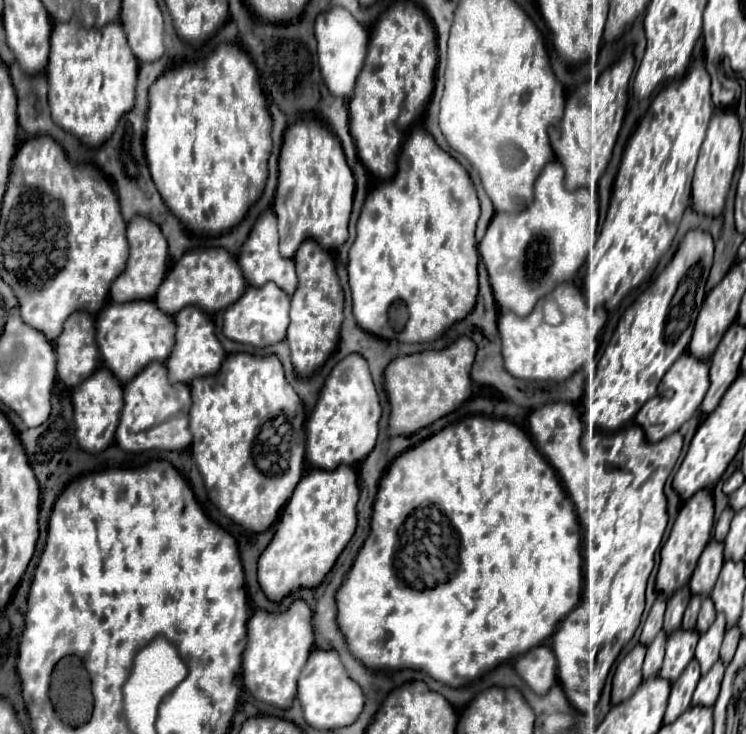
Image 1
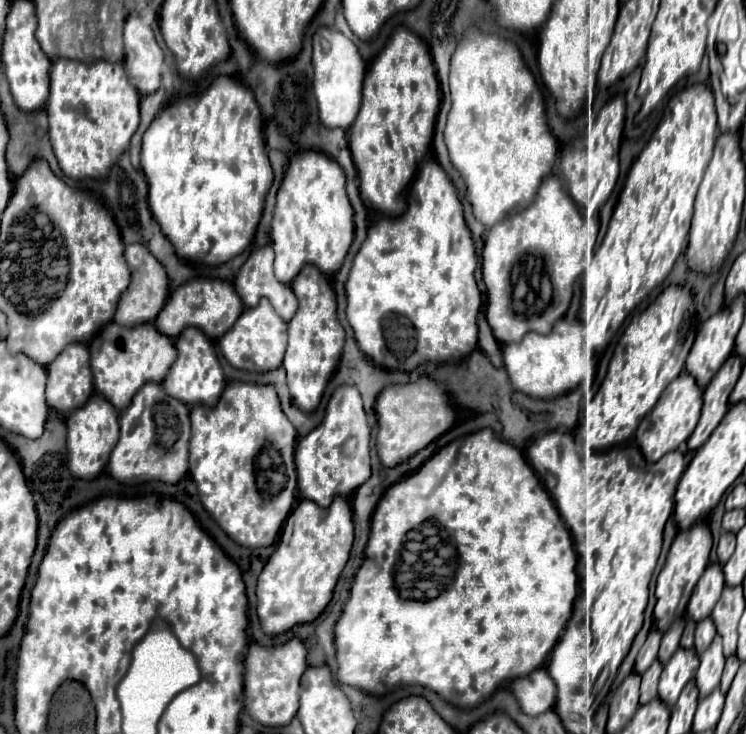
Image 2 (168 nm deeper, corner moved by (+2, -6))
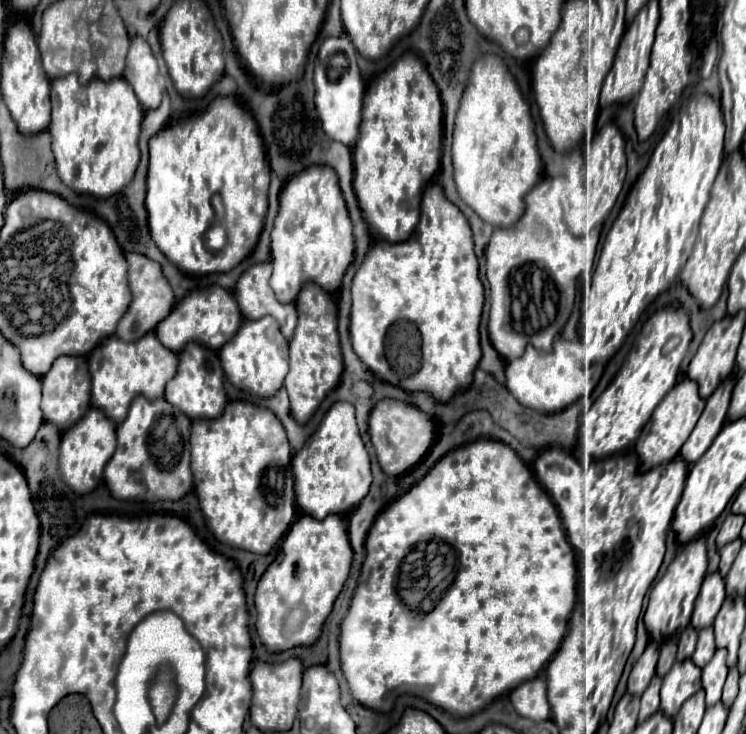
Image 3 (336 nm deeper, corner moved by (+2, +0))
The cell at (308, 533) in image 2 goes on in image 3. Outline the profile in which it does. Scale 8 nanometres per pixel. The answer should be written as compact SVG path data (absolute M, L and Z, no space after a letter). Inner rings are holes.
M301 516L285 536L277 560L261 576L255 592L257 634L269 652L311 646L319 640L323 622L349 576L353 550L341 516L325 520Z

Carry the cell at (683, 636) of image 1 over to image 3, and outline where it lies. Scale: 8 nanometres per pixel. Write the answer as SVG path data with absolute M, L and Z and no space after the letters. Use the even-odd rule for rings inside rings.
M691 660L675 662L669 674L663 678L661 688L661 712L667 718L673 718L683 702L701 690L701 668L697 668Z

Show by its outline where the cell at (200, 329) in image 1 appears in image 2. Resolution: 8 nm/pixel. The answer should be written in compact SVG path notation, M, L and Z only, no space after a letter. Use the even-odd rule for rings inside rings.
M187 328L187 332L183 332L179 340L175 340L175 348L177 360L173 362L167 378L163 380L163 390L185 404L213 406L225 388L225 376L211 342L207 340L207 336L203 336L203 332L199 332L199 328Z

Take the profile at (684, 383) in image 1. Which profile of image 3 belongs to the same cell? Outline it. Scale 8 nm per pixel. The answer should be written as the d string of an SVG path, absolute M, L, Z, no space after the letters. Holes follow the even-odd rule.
M683 378L673 390L669 390L669 394L663 398L663 402L659 402L659 406L655 408L651 422L649 422L651 426L643 428L643 432L635 444L635 452L639 456L641 470L651 470L663 462L671 462L671 458L675 458L679 454L681 446L693 432L703 408L705 408L705 400L699 396L695 382L691 382L689 378Z

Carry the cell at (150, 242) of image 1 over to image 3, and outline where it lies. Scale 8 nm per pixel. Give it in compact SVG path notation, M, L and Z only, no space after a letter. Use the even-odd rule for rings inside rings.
M127 254L127 264L129 264L127 278L129 278L129 290L133 294L133 300L125 316L119 320L115 334L117 338L123 338L123 342L135 342L135 338L141 338L143 334L147 334L147 330L155 330L155 326L173 310L175 296L157 262L151 262L141 254Z

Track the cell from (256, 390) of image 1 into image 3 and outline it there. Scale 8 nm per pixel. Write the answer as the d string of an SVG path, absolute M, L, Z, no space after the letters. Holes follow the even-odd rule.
M229 402L223 416L191 426L195 494L213 536L239 550L269 554L295 516L291 446L279 418L255 404Z

